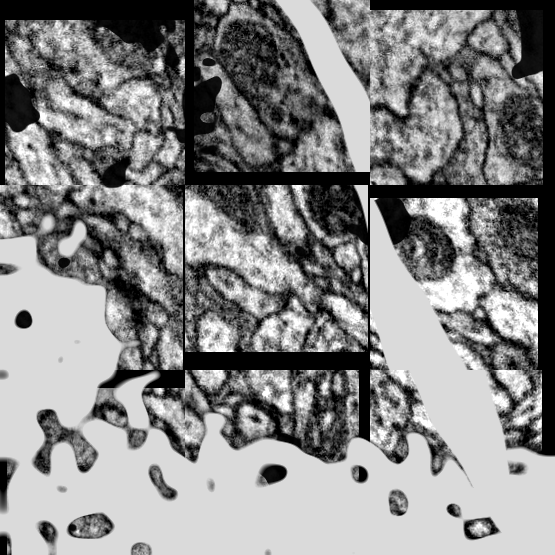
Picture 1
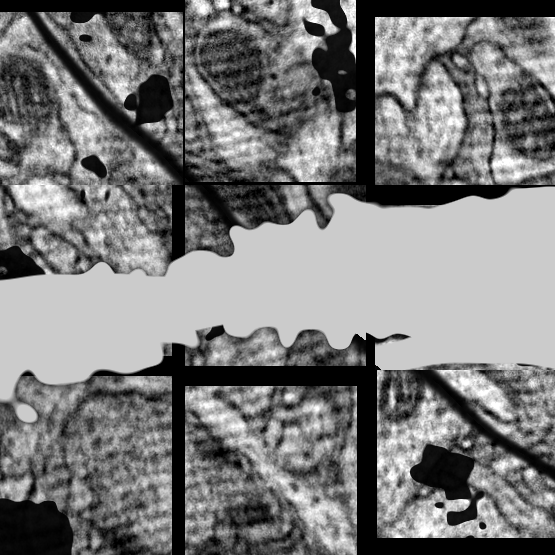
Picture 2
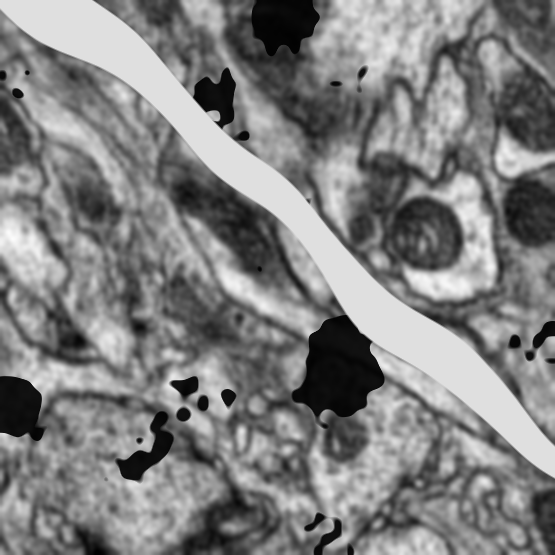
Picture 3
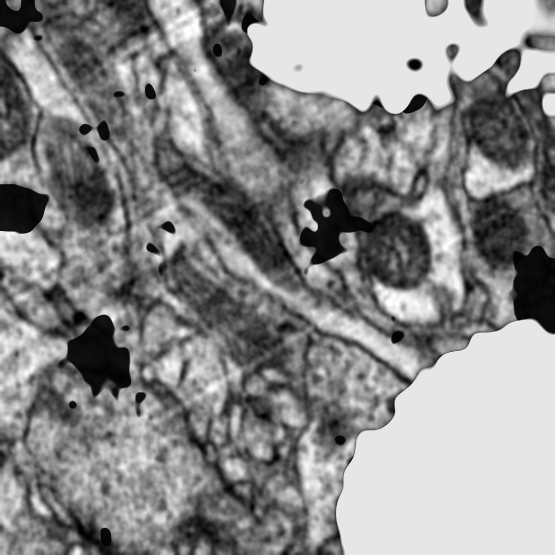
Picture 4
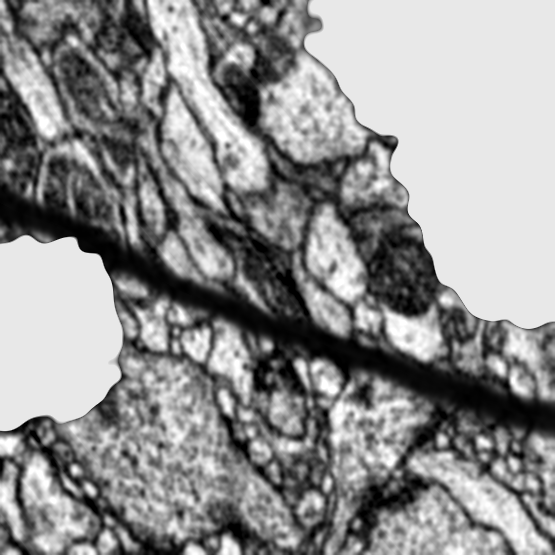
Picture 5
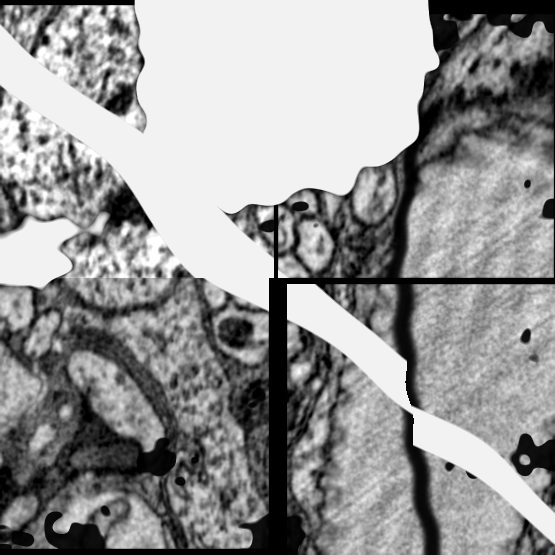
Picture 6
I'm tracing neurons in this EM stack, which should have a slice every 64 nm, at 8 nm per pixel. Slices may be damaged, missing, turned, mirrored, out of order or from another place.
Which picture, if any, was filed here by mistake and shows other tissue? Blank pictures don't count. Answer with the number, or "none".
6

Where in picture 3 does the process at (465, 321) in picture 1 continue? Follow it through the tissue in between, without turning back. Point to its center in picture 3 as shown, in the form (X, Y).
(496, 333)

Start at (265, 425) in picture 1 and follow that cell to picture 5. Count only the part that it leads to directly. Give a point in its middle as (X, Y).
(328, 377)

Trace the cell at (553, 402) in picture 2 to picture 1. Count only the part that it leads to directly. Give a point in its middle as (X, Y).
(531, 323)

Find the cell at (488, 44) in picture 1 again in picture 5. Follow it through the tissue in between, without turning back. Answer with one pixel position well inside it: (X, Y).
(420, 275)

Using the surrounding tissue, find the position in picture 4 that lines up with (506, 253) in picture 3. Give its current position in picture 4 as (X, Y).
(472, 275)

